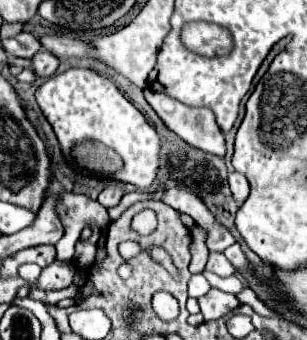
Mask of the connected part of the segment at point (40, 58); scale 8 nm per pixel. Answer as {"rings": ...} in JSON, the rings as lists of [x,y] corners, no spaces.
{"rings":[[[41,49],[31,61],[33,61],[33,71],[39,77],[51,77],[51,75],[55,75],[55,71],[59,67],[59,59],[45,49]]]}

